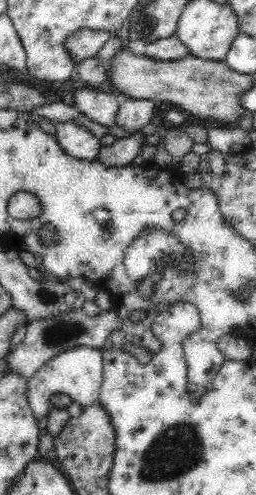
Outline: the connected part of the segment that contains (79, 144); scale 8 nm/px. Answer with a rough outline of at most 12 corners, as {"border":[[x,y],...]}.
{"border":[[73,122],[55,125],[53,135],[66,156],[97,160],[101,146]]}

